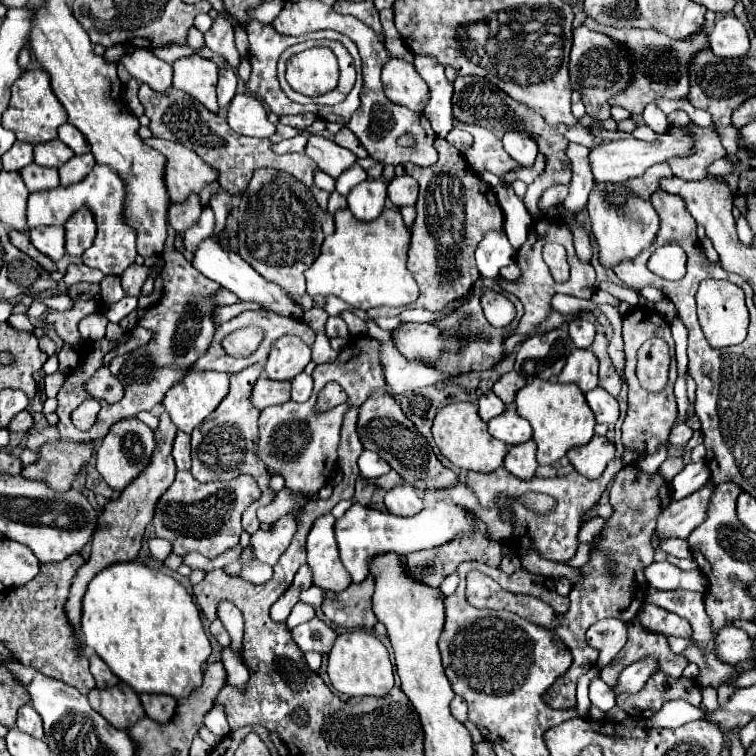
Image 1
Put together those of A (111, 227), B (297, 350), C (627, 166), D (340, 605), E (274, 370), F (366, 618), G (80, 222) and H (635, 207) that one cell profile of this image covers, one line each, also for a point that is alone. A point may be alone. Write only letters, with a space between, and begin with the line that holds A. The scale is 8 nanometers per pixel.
A
B E
C
D F
G
H

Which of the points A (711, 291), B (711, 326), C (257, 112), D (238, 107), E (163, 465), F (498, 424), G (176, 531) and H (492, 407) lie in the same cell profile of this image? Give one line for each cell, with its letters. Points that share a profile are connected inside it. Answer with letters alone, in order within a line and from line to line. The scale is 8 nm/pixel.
A B
C D
E
F
G
H

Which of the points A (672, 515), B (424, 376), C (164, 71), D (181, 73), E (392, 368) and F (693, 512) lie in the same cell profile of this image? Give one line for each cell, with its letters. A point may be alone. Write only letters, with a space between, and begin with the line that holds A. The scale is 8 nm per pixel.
A F
B E
C
D

